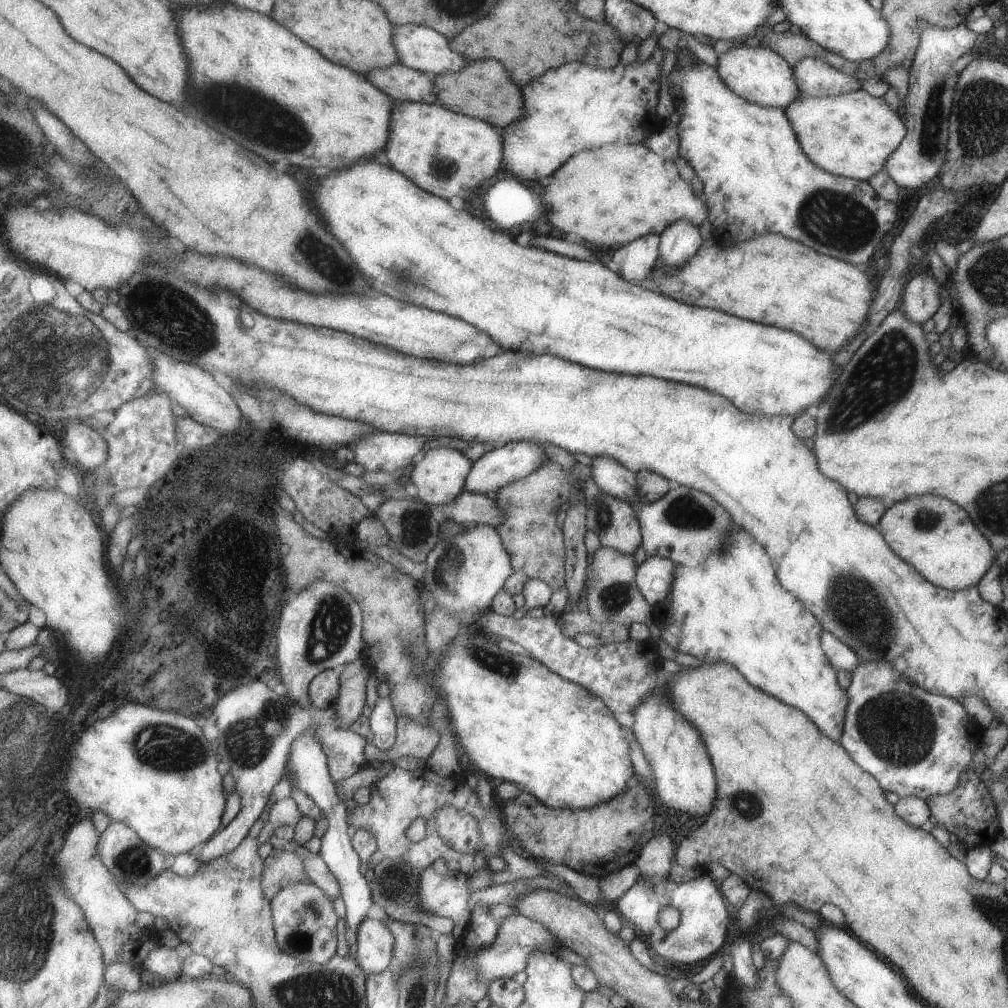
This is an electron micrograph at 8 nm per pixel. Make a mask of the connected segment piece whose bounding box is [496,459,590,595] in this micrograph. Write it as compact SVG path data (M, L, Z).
M547 459L535 472L525 478L516 480L504 486L497 492L496 501L506 512L506 521L502 525L497 525L497 530L502 536L507 552L510 554L514 573L506 580L505 590L512 595L524 591L525 583L529 579L541 579L550 584L554 590L566 586L566 540L563 527L559 528L557 514L565 502L571 500L573 490L590 476L590 466L576 462L572 470L566 469L562 464Z

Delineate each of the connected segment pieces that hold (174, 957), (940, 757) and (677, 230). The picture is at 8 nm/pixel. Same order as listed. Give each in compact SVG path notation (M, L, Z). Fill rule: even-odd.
M160 946L158 949L150 952L144 963L146 968L155 974L159 982L169 983L183 976L184 961L175 950Z
M883 660L860 661L851 673L850 685L844 690L848 701L843 728L837 740L849 758L875 778L885 793L923 800L931 795L950 793L962 770L971 766L973 748L981 740L983 728L966 715L955 699L919 688Z
M679 219L668 224L659 238L657 262L667 265L670 269L686 263L703 242L698 226L687 219Z

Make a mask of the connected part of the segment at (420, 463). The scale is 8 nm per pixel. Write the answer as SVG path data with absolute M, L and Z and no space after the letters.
M452 448L427 449L415 464L410 480L417 486L420 500L428 505L446 505L466 490L466 480L473 470L474 463L463 452Z

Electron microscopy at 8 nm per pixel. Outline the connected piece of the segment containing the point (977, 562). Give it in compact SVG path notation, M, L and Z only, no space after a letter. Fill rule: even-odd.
M934 494L907 497L886 506L877 529L887 546L931 584L958 591L975 587L993 564L995 551L959 505Z

